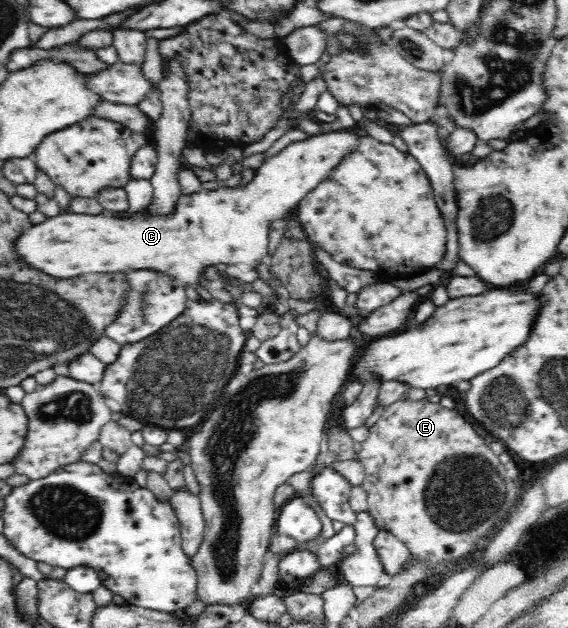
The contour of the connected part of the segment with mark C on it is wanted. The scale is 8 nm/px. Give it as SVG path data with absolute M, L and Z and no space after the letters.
M335 131L330 133L316 134L314 137L308 137L304 140L300 140L297 143L290 143L286 145L280 153L268 157L260 167L256 168L254 171L254 177L246 183L246 185L234 185L234 187L216 187L216 189L200 191L194 191L190 195L182 195L182 193L175 199L174 211L172 213L160 213L160 215L155 215L155 211L149 211L148 208L140 209L140 211L134 211L134 213L116 213L103 211L102 213L96 213L96 215L87 215L86 213L66 213L56 215L56 217L49 217L44 223L40 225L33 225L30 230L22 233L18 237L16 243L16 250L22 254L22 258L26 262L34 265L34 267L50 273L50 275L56 275L56 277L72 277L80 274L87 273L116 273L124 272L125 274L130 271L155 271L155 273L167 275L175 279L179 283L179 286L192 287L199 294L206 292L206 285L208 281L206 278L212 279L213 272L216 268L226 265L236 265L244 267L245 269L258 269L262 262L267 261L268 255L268 237L270 237L270 224L279 219L288 219L295 215L297 210L297 205L308 195L309 191L314 190L318 187L318 183L322 183L323 179L326 179L330 175L330 171L352 151L358 147L358 136L352 131Z

